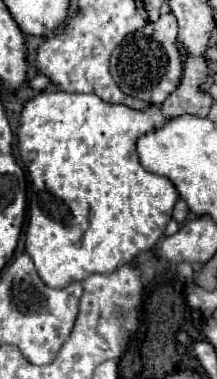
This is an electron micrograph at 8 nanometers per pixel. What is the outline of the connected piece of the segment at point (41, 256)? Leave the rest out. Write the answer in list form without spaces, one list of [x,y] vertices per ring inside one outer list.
[[[53,90],[41,92],[25,104],[17,128],[19,156],[33,184],[25,250],[47,286],[65,288],[95,272],[111,274],[163,238],[179,194],[167,178],[149,174],[135,152],[135,140],[159,128],[163,122],[165,116],[159,106],[137,112],[127,106],[107,104],[95,94],[65,94]]]

